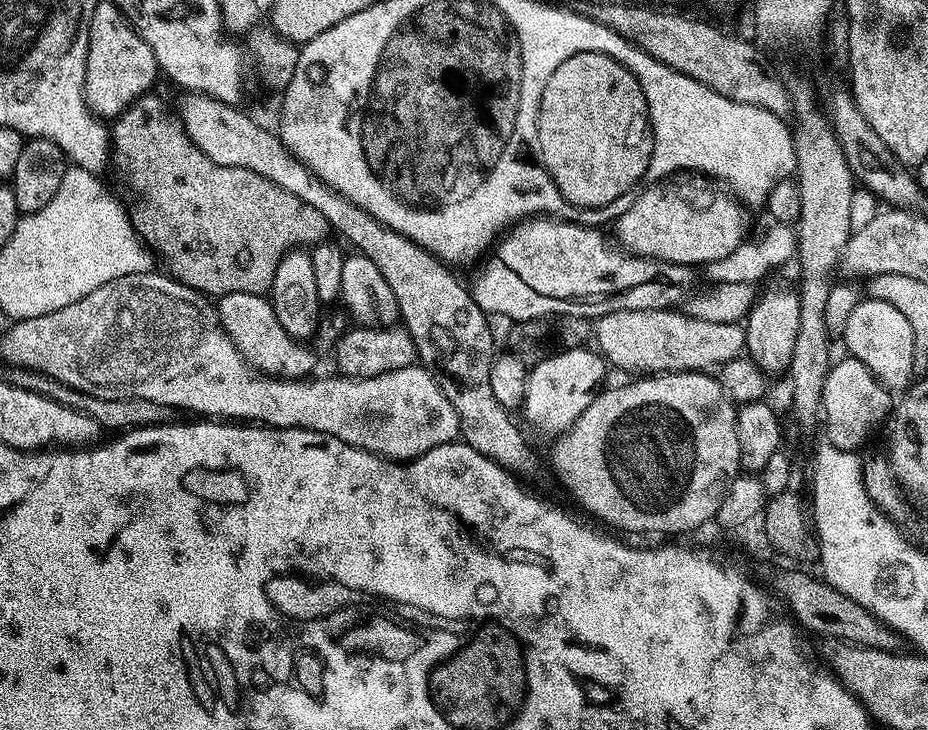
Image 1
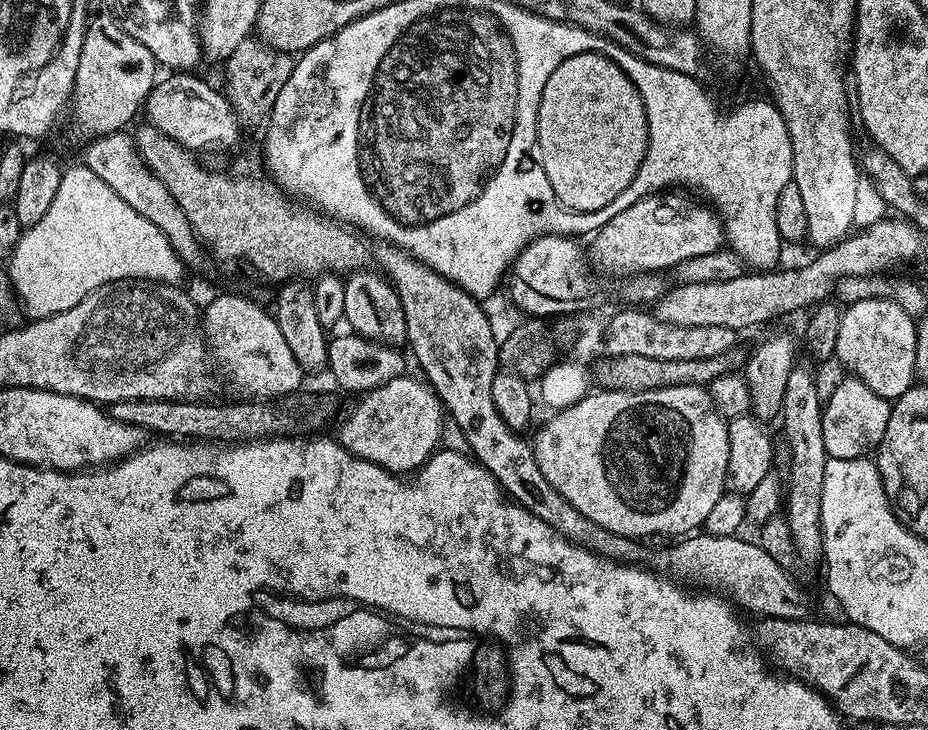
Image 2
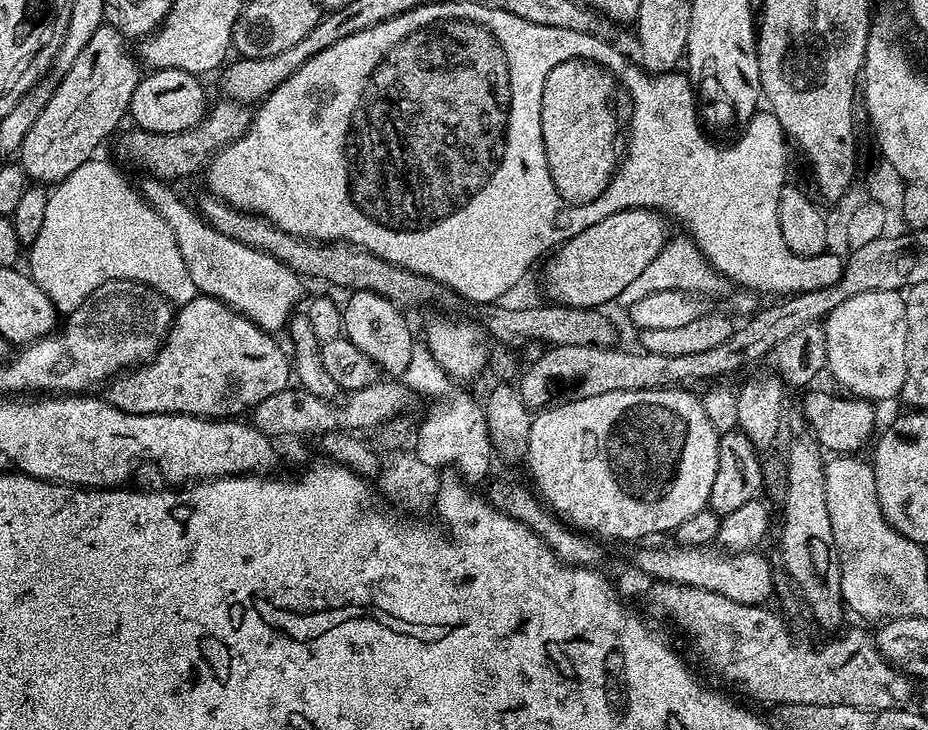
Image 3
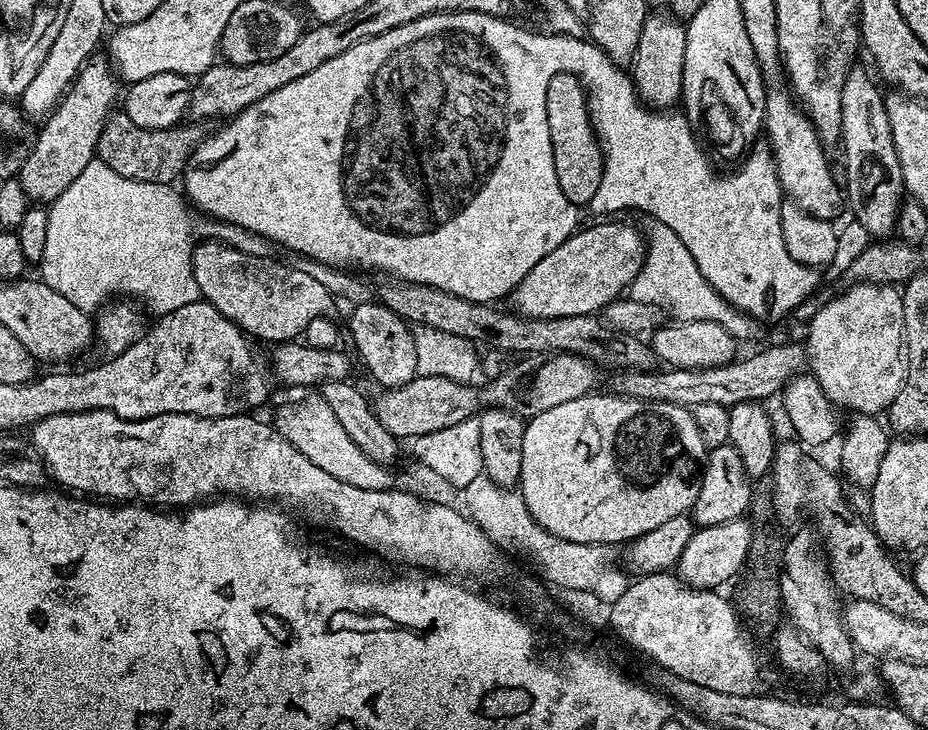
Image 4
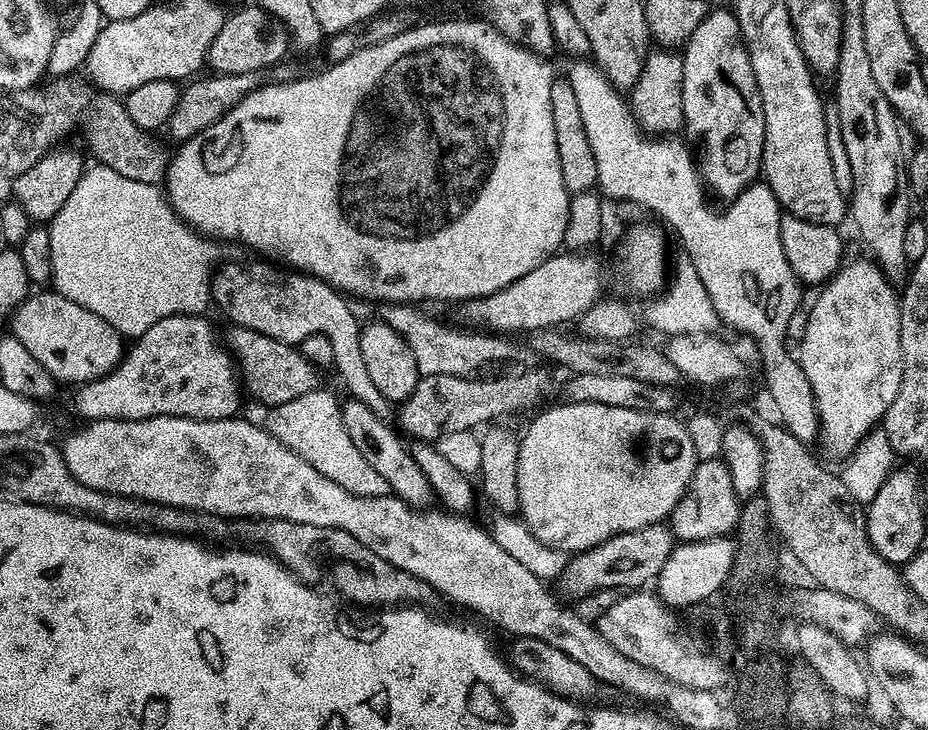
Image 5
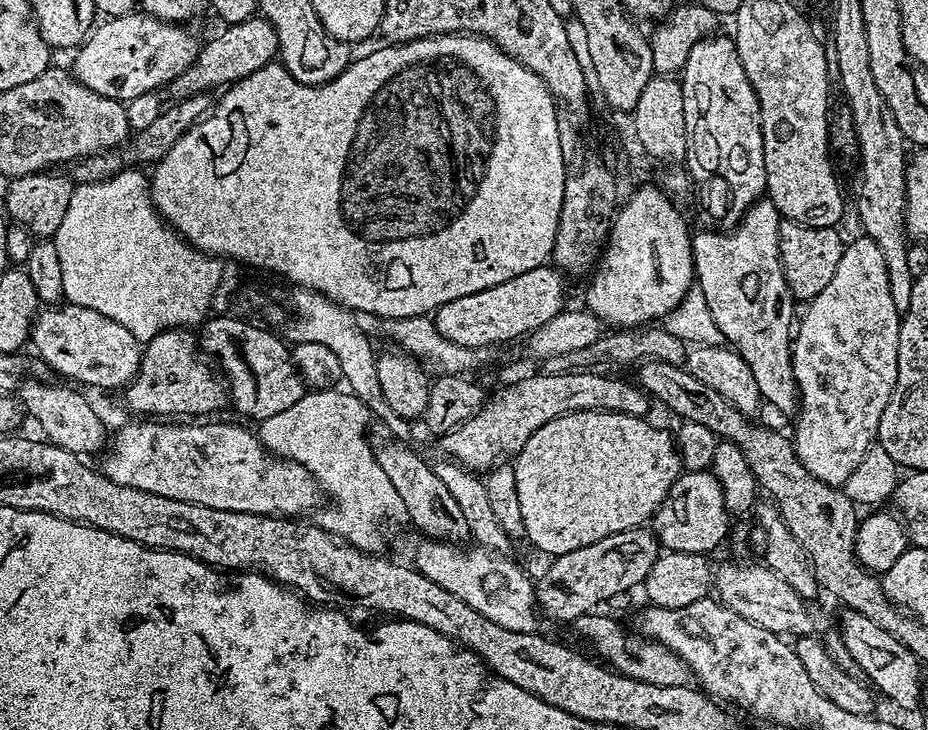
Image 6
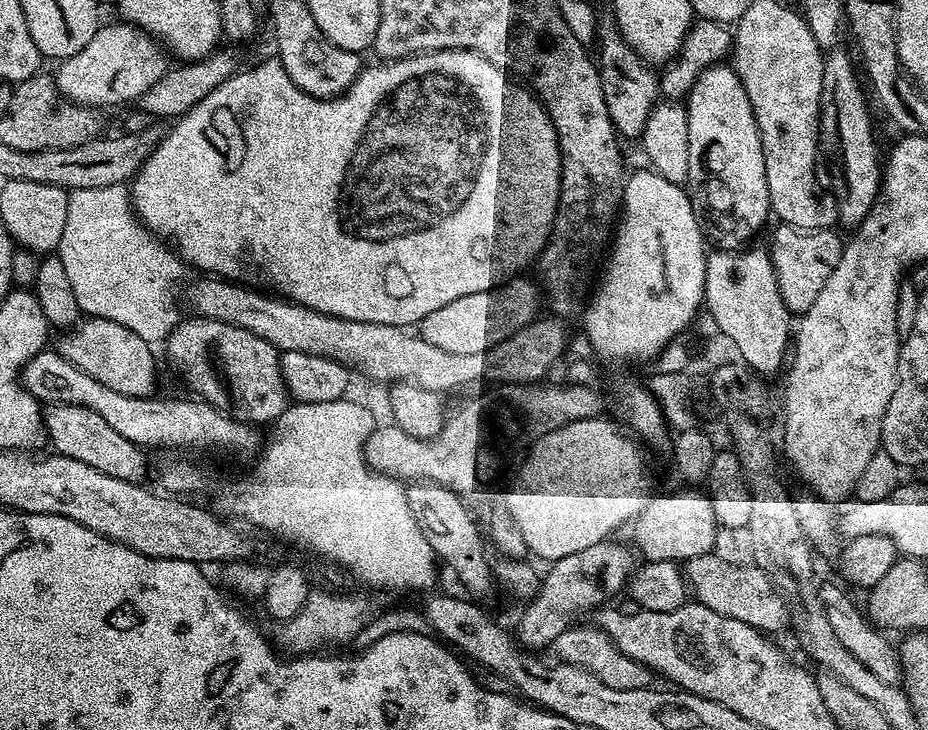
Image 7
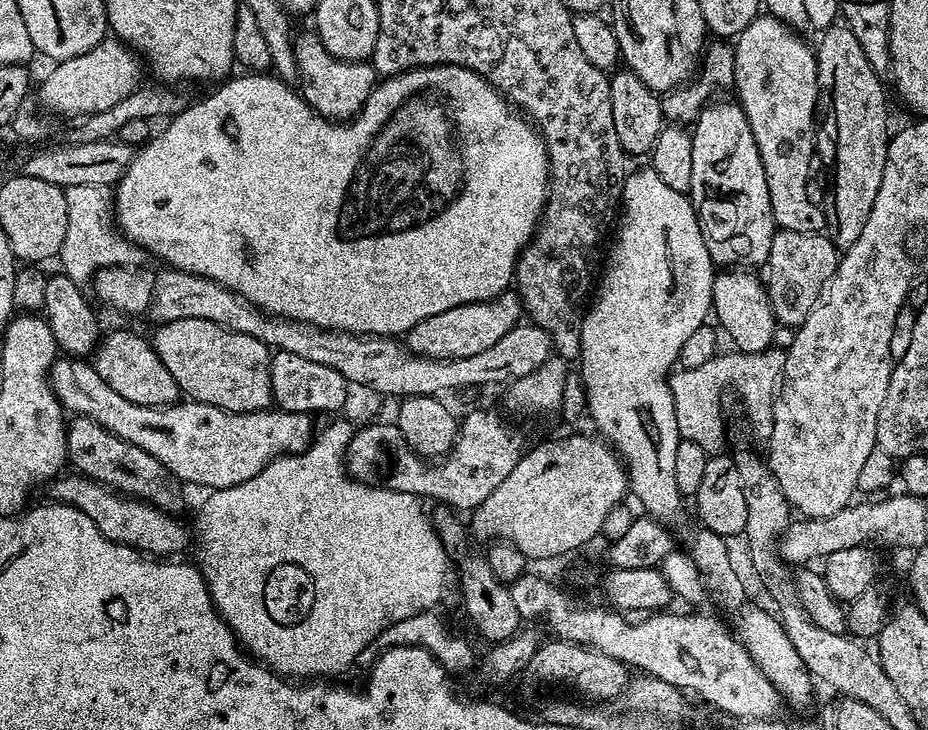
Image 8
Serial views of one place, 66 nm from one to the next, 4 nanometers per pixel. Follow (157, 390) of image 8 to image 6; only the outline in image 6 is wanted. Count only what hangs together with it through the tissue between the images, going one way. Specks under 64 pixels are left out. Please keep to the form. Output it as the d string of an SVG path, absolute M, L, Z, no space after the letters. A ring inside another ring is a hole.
M67 302L37 311L30 344L36 347L33 348L35 355L47 362L59 377L66 376L70 379L67 381L77 385L117 390L123 389L135 378L142 351L141 341L136 340L126 326L110 322L110 318L106 318L106 314L98 314L98 310L86 310L86 306Z

